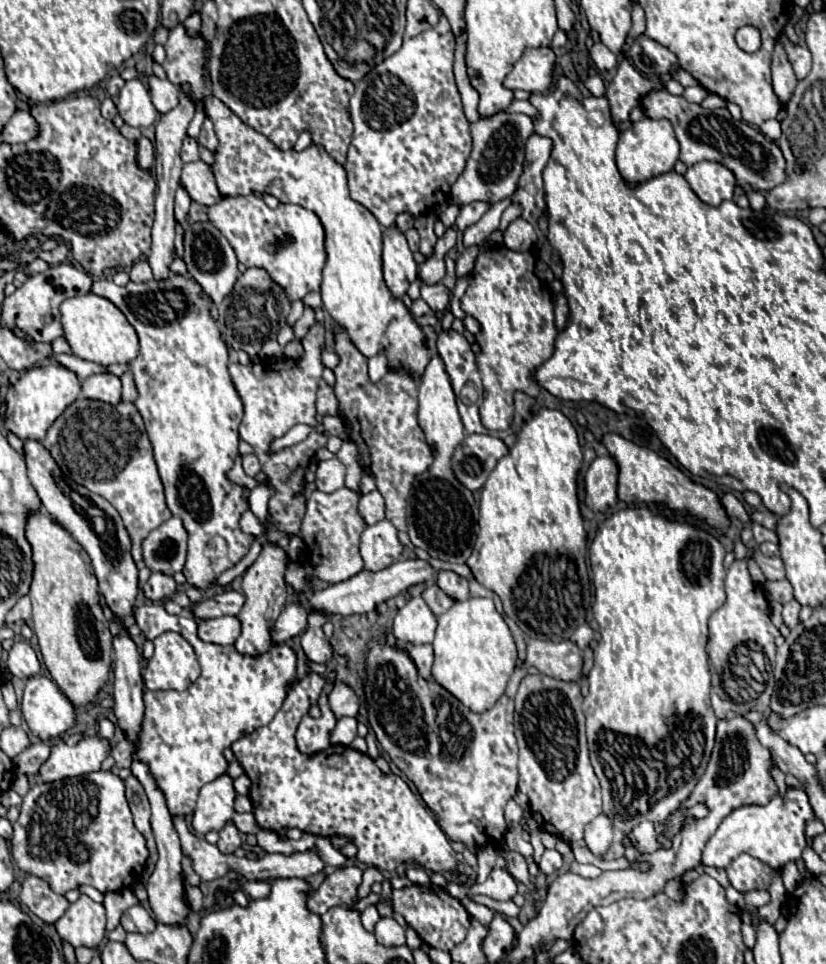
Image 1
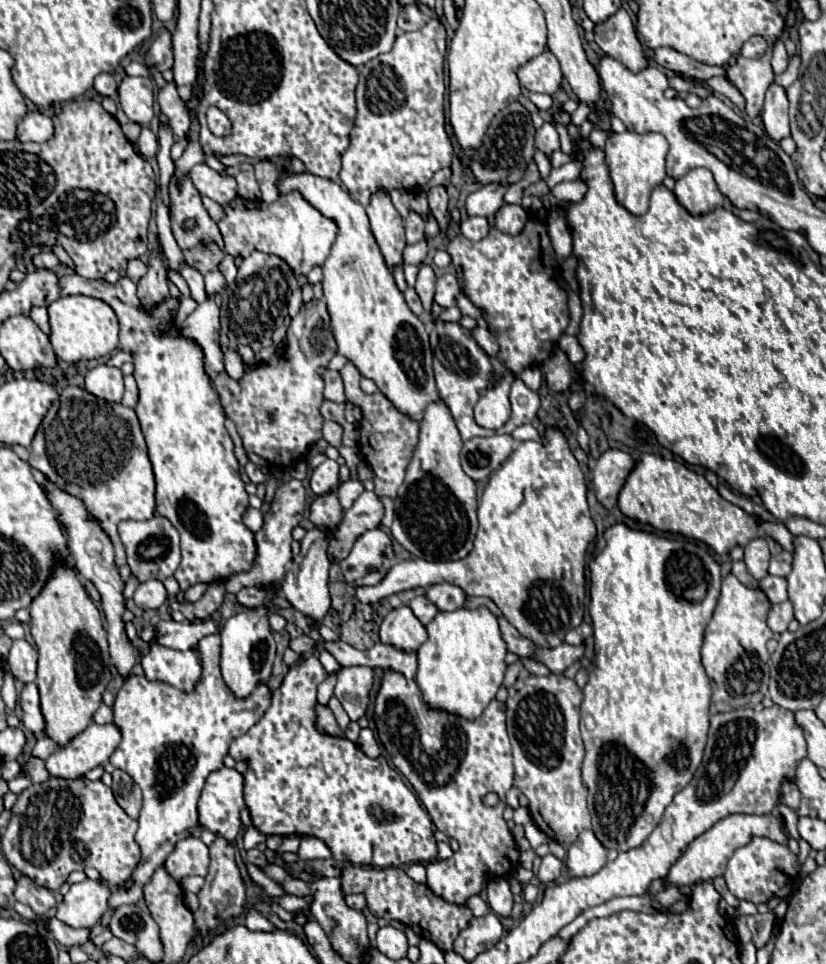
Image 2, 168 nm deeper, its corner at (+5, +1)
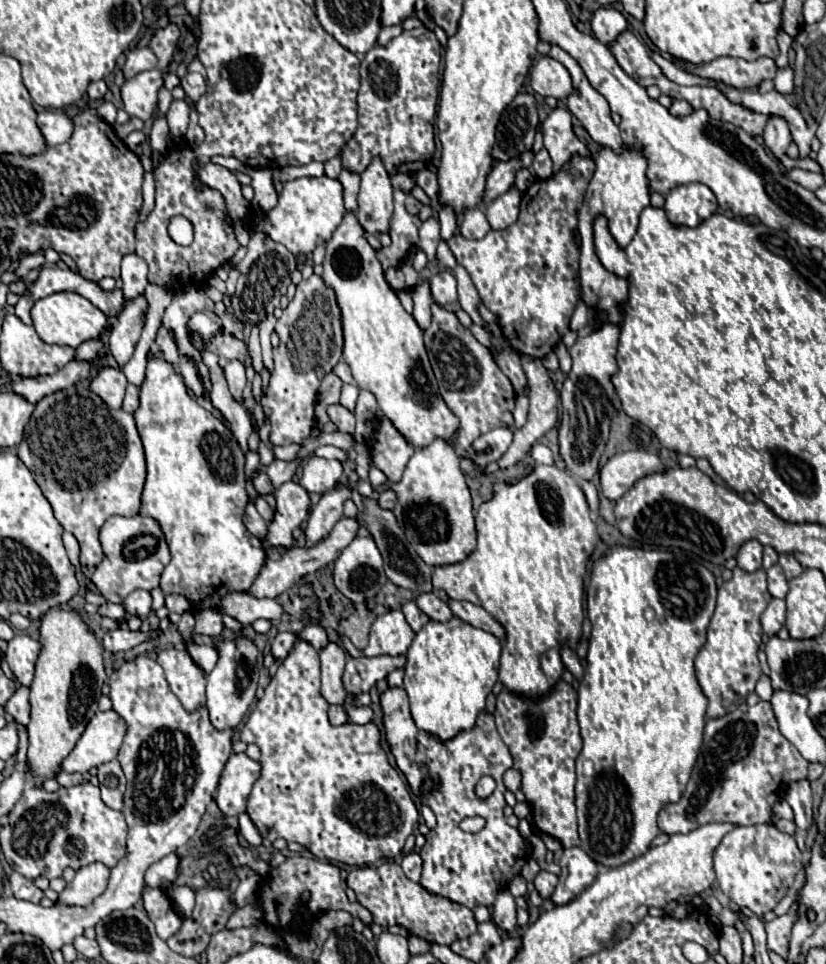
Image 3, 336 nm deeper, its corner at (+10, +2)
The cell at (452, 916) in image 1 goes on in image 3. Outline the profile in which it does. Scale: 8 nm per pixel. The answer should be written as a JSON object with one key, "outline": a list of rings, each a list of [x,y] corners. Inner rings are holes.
{"outline":[[[382,863],[378,867],[358,867],[348,873],[346,885],[356,893],[356,899],[362,907],[372,913],[372,921],[388,927],[400,925],[408,929],[410,935],[422,937],[428,943],[450,945],[456,939],[464,939],[476,931],[474,915],[468,907],[456,905],[444,897],[436,897],[428,893],[420,883],[410,881],[398,863]]]}

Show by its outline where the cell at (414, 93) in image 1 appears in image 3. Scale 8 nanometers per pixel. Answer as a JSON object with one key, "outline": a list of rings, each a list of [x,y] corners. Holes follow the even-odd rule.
{"outline":[[[428,27],[402,31],[390,43],[376,45],[362,57],[358,129],[342,149],[342,169],[362,175],[374,157],[380,157],[390,175],[416,173],[426,167],[436,151],[434,117],[440,85],[440,59],[442,45]]]}

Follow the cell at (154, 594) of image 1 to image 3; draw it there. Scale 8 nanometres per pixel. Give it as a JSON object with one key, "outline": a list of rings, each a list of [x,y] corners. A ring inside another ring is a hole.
{"outline":[[[136,589],[124,599],[122,605],[124,605],[126,613],[130,613],[130,615],[148,617],[152,613],[152,595],[146,589]]]}

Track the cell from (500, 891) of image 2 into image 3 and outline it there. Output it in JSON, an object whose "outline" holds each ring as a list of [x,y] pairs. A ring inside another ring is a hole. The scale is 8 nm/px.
{"outline":[[[500,889],[496,893],[496,901],[492,905],[492,917],[494,917],[492,921],[508,933],[516,929],[516,903],[508,889]]]}

